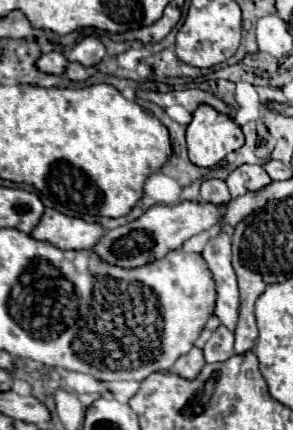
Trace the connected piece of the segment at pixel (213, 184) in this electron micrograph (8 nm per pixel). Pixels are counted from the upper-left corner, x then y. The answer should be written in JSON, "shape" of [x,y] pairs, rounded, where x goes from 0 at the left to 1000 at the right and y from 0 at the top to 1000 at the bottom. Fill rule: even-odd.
{"shape":[[[703,416],[683,435],[683,467],[717,467],[737,477],[771,477],[785,467],[785,449],[771,444],[771,426],[758,416]]]}

